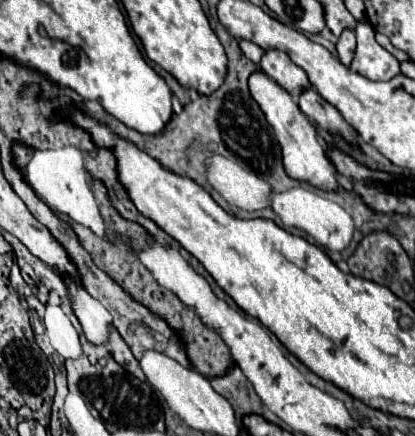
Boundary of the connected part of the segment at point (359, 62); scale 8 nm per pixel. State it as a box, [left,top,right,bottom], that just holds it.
[351,24,399,80]

